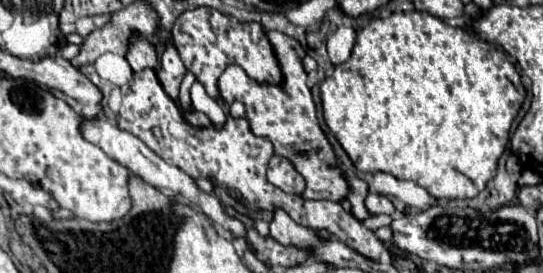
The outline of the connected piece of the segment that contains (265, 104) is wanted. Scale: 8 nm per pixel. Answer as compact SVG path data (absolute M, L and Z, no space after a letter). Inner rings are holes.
M266 31L266 37L274 47L274 55L280 63L280 69L284 71L284 83L262 85L248 79L242 67L228 65L218 79L220 99L224 103L234 103L234 101L244 103L246 119L248 125L252 127L252 133L270 139L270 143L274 145L274 153L288 159L292 167L304 177L306 189L300 195L302 199L332 199L340 203L348 195L348 181L344 177L344 169L340 167L330 141L326 139L316 119L316 107L312 101L312 93L306 87L306 71L302 67L302 59L306 51L296 39L280 31ZM222 85L226 87L222 89Z

